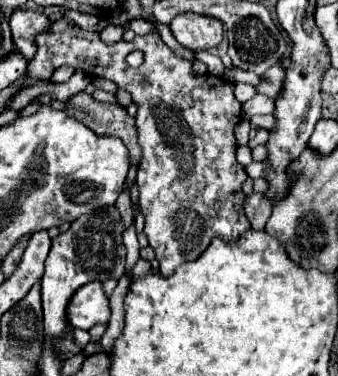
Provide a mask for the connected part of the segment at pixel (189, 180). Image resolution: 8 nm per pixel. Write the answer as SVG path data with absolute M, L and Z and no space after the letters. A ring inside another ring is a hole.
M62 18L52 24L46 34L36 38L38 52L28 62L28 82L24 86L32 86L38 80L50 80L52 72L64 64L74 70L82 70L88 76L102 76L118 84L118 88L126 88L132 94L132 100L138 104L136 124L138 124L138 142L142 146L142 160L138 164L138 204L140 212L146 218L144 234L150 246L156 252L160 262L160 274L170 276L174 270L186 262L196 260L212 242L212 238L222 238L226 242L236 242L240 234L248 228L248 218L244 216L244 200L242 184L248 178L244 166L236 160L238 142L234 138L234 128L242 118L242 104L234 96L234 84L222 76L194 76L192 62L178 58L160 38L160 34L136 36L132 42L116 42L112 46L104 44L96 32L80 30L74 26L70 18ZM132 50L144 52L144 62L138 68L130 68L124 58Z

